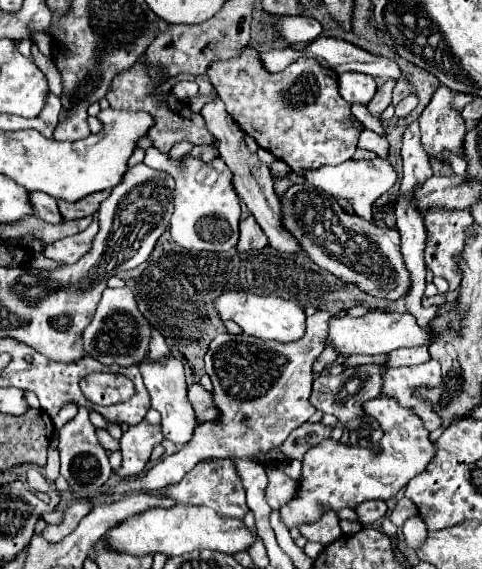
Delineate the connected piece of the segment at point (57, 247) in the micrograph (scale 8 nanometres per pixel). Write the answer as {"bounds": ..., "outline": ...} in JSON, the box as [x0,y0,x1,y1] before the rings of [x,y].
{"bounds":[45,211,99,264],"outline":[[[98,211],[93,214],[93,220],[89,224],[89,228],[85,228],[83,232],[57,240],[53,244],[47,244],[45,248],[45,256],[59,262],[59,264],[75,264],[81,256],[87,254],[87,250],[91,250],[91,242],[95,238],[99,230]]]}

